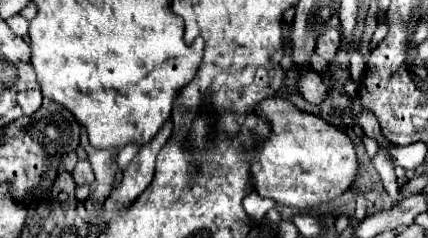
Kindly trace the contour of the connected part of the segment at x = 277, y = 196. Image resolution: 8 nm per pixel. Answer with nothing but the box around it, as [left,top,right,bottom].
[252,98,358,212]

